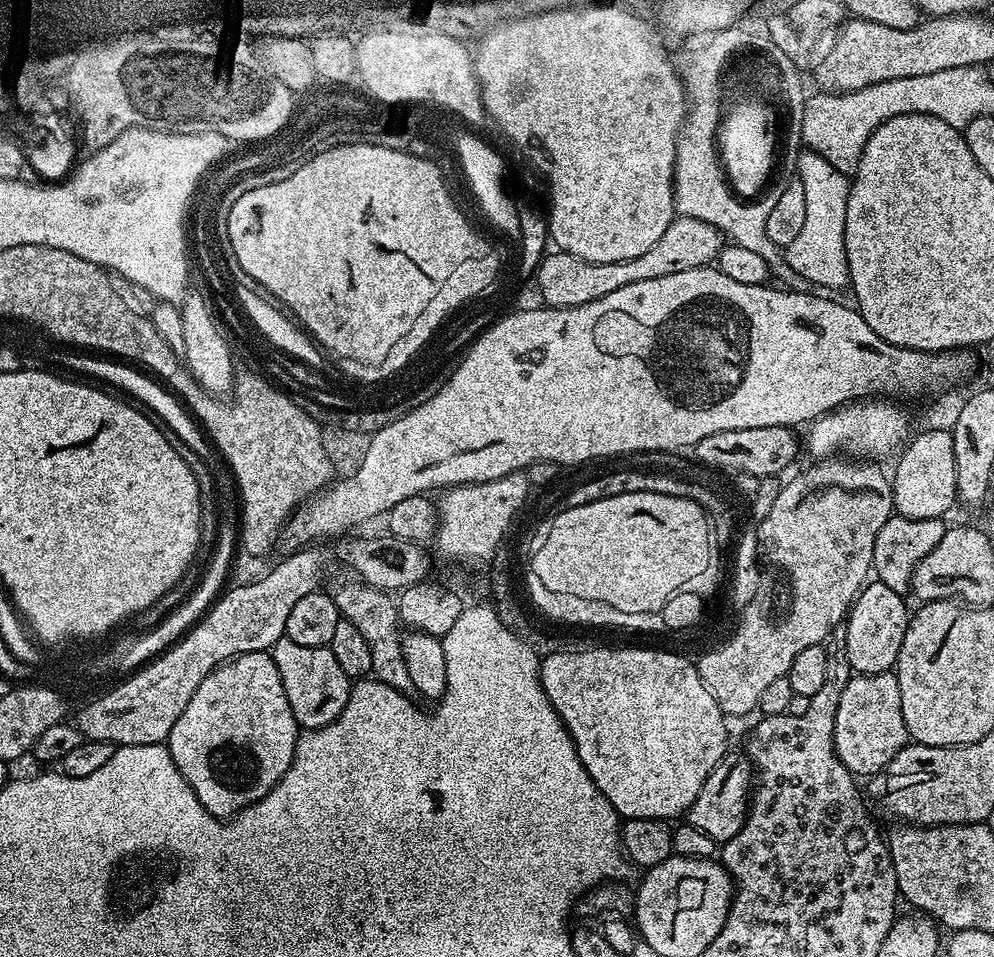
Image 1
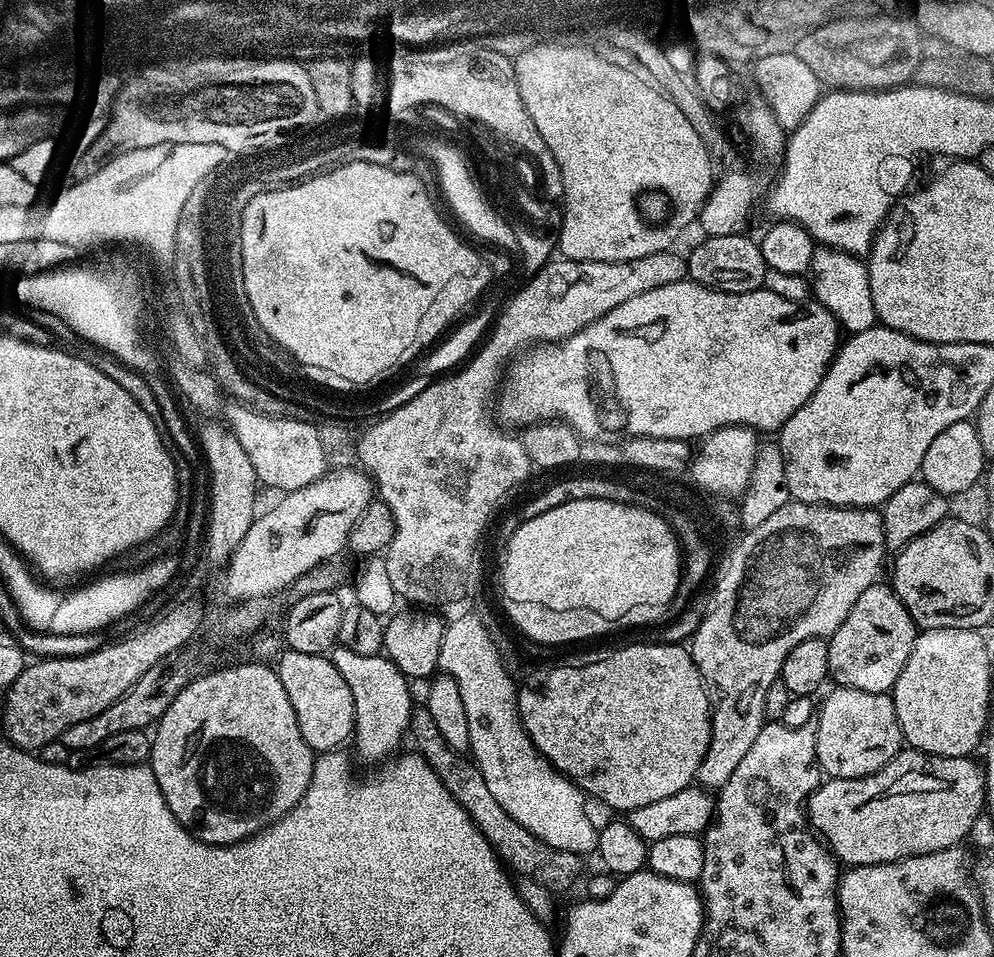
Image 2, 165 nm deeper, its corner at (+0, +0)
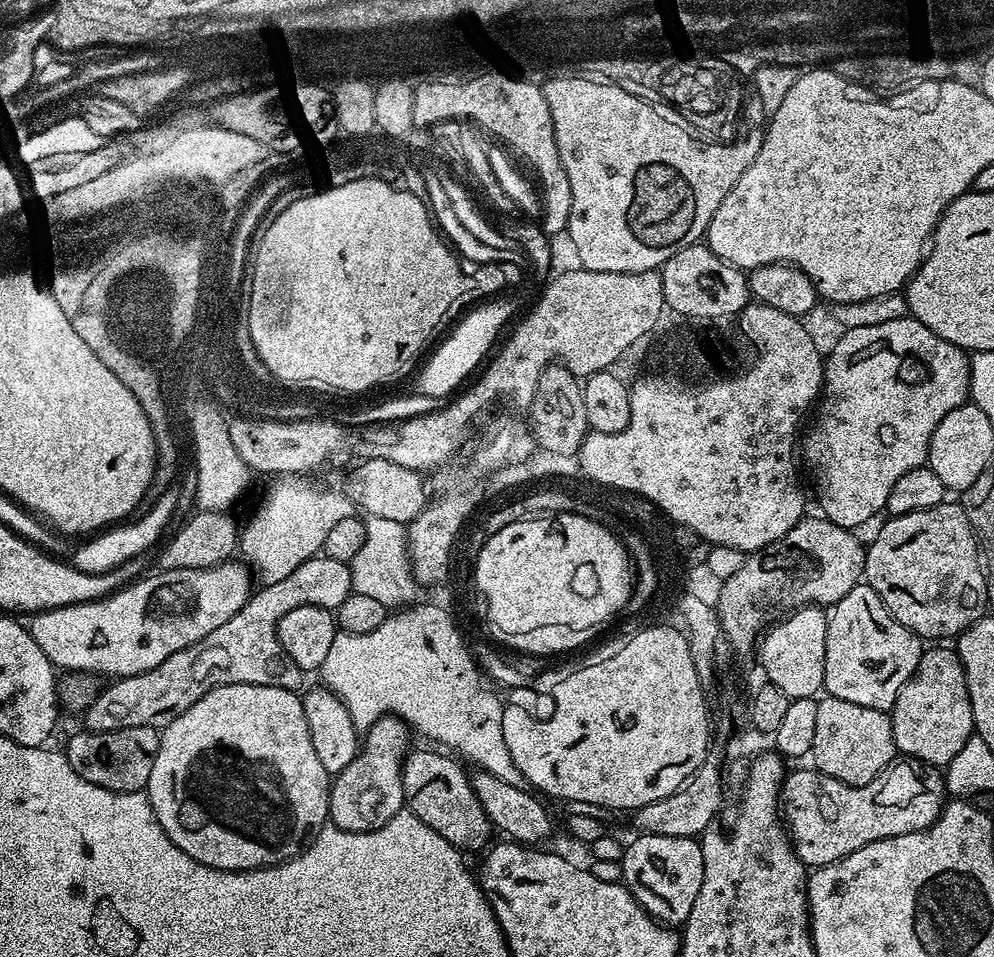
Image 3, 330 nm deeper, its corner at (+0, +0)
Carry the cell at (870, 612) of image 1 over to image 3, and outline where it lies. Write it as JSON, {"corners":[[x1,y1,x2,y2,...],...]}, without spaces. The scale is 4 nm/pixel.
{"corners":[[867,582,856,584,846,598,830,608,823,691,834,698,842,698,842,702,891,710,925,650,921,637,892,617,882,598,878,598]]}

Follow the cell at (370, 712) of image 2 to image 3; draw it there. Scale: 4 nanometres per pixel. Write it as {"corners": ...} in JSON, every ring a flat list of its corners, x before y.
{"corners":[[395,714,381,717,369,726,365,736,363,733,354,762,350,762,346,770,335,773,331,781,328,789,328,820,331,827,347,832,373,832,386,826,386,822,390,822,390,818,405,807,400,769,410,748,410,729]]}

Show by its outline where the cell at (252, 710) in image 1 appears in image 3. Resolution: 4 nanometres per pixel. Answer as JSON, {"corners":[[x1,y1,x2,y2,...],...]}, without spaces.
{"corners":[[223,684,211,688,205,696,198,698,198,702,194,702,194,706,190,706,190,710,186,710,186,714,178,714,178,718,174,718,174,722,167,724,160,732,158,754,154,758,154,770,150,770,150,782,146,791,156,821,160,823,162,830,166,830,170,842,174,842,178,850,190,854,190,858,194,858,199,864,214,866,223,872,249,872,255,868,270,868,292,859,301,852,313,833,325,827,328,820,329,787,330,774,318,759,314,742,310,742,310,726,306,726,304,702,296,692,278,686]]}

